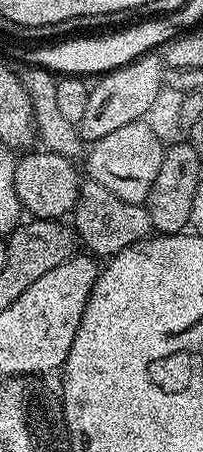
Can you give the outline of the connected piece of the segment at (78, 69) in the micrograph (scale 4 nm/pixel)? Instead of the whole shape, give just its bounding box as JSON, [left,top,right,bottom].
[26,20,165,76]

